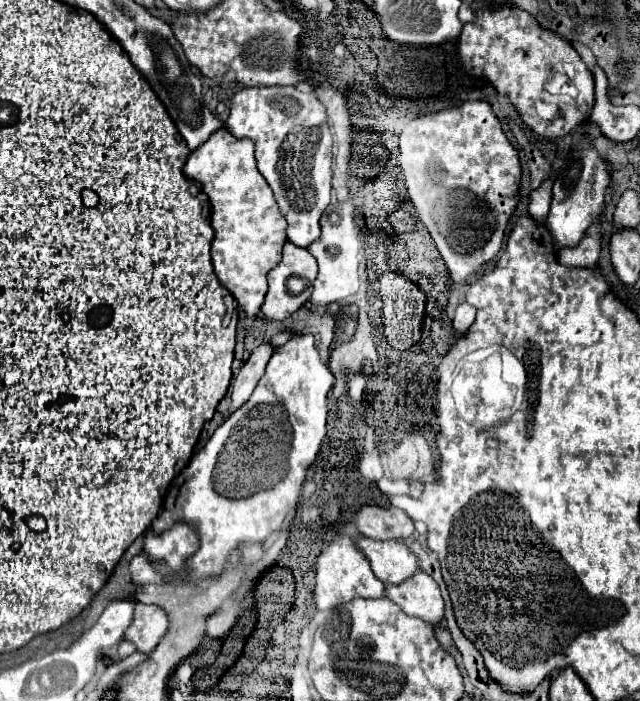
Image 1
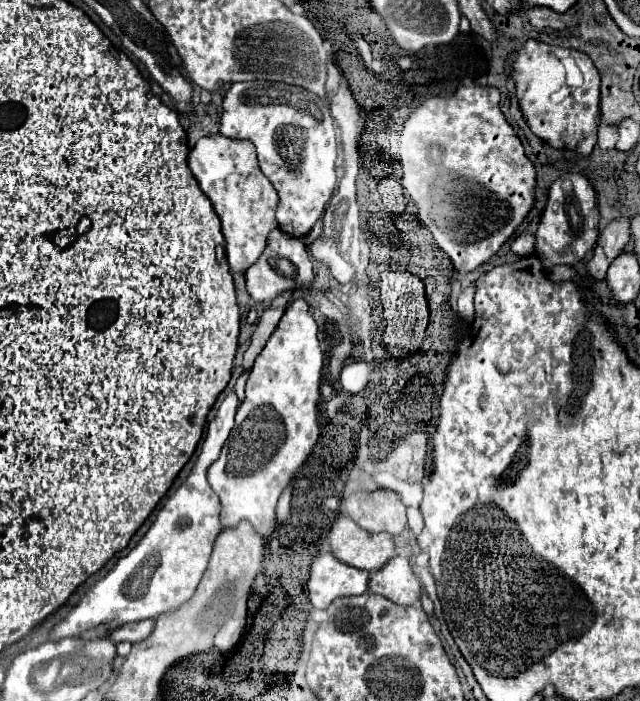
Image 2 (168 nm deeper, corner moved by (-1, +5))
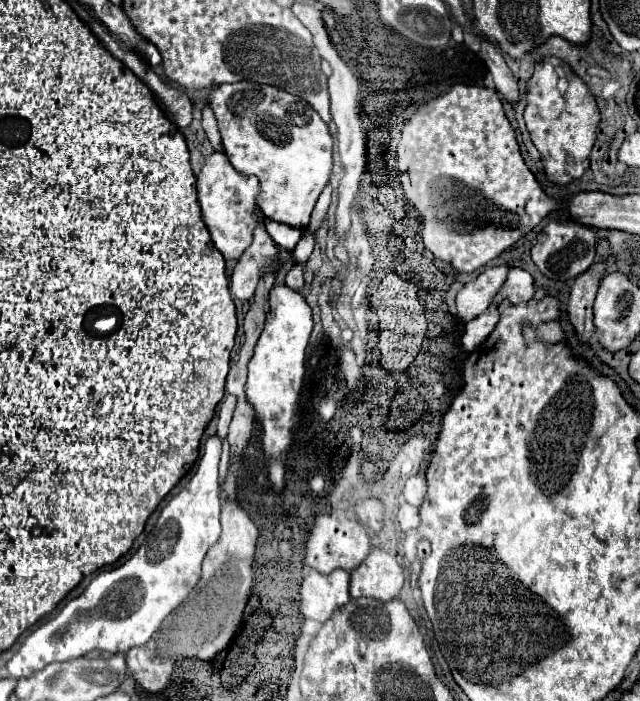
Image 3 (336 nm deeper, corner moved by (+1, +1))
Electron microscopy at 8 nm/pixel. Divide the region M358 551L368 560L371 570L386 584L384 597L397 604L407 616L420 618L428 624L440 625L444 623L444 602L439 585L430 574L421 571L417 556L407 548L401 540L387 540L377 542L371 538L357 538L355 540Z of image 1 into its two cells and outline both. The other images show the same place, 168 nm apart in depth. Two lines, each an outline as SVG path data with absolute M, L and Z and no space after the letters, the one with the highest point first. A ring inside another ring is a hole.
M361 536L355 544L383 584L401 584L420 569L417 556L401 540L377 542Z
M419 569L401 584L386 585L384 597L397 604L407 616L425 620L433 627L444 623L444 602L439 585L425 571Z

